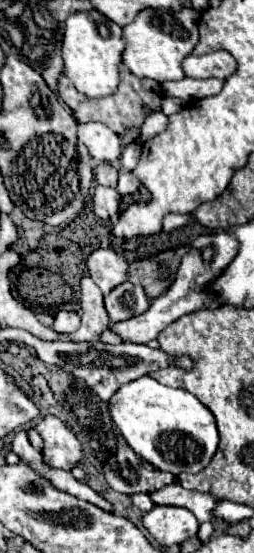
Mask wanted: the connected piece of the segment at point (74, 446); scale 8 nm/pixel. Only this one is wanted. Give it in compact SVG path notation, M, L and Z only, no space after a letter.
M47 414L35 426L39 426L39 434L43 438L41 454L47 466L73 468L83 460L81 442L57 416Z

